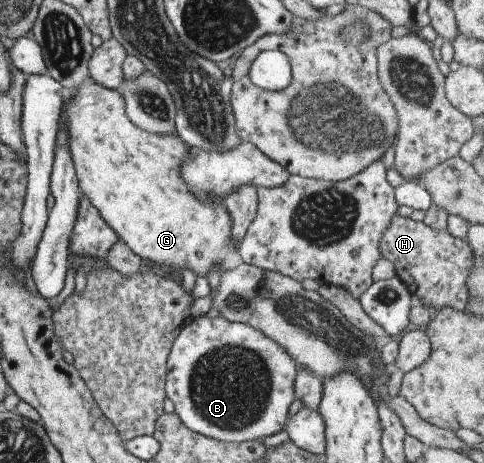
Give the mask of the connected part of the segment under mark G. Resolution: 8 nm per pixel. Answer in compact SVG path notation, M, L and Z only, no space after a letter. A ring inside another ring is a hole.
M91 81L77 87L72 100L60 109L59 120L66 128L68 150L72 156L79 192L136 256L144 262L168 265L172 270L186 268L194 276L202 278L206 278L210 268L216 268L219 273L225 271L221 266L225 256L237 250L234 240L230 238L230 216L218 200L196 200L180 178L178 168L191 151L190 147L172 134L146 132L134 126L124 112L124 98L119 92Z

